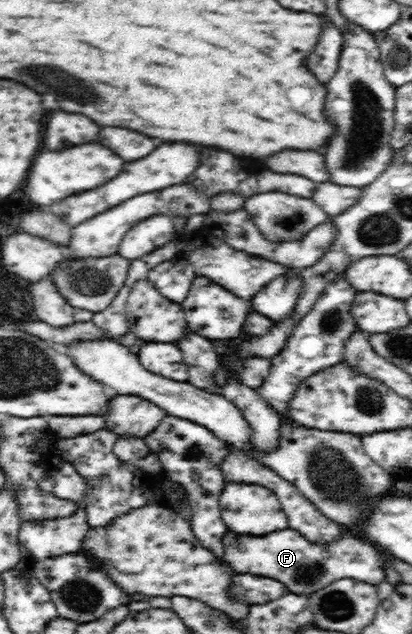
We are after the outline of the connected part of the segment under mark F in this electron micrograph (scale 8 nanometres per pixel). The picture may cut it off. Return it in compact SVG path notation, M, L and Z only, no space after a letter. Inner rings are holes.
M283 529L252 537L226 531L222 537L224 557L236 574L261 575L275 579L286 586L287 593L308 596L338 579L355 579L377 586L385 579L382 570L382 551L375 545L362 539L340 536L333 542L316 545L302 537L298 531Z

